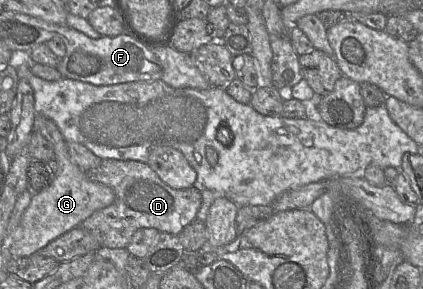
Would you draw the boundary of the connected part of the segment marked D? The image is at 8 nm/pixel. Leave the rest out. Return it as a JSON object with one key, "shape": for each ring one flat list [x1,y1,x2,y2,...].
{"shape":[[102,159,98,167,84,172,90,180,111,187,115,193,115,200,111,205,96,210,80,225,92,232,99,232,102,237,102,247,126,248,140,228,155,228,159,232,178,236,185,226,196,219,202,203,201,191,198,188,173,189,165,184,147,163,135,160]]}

